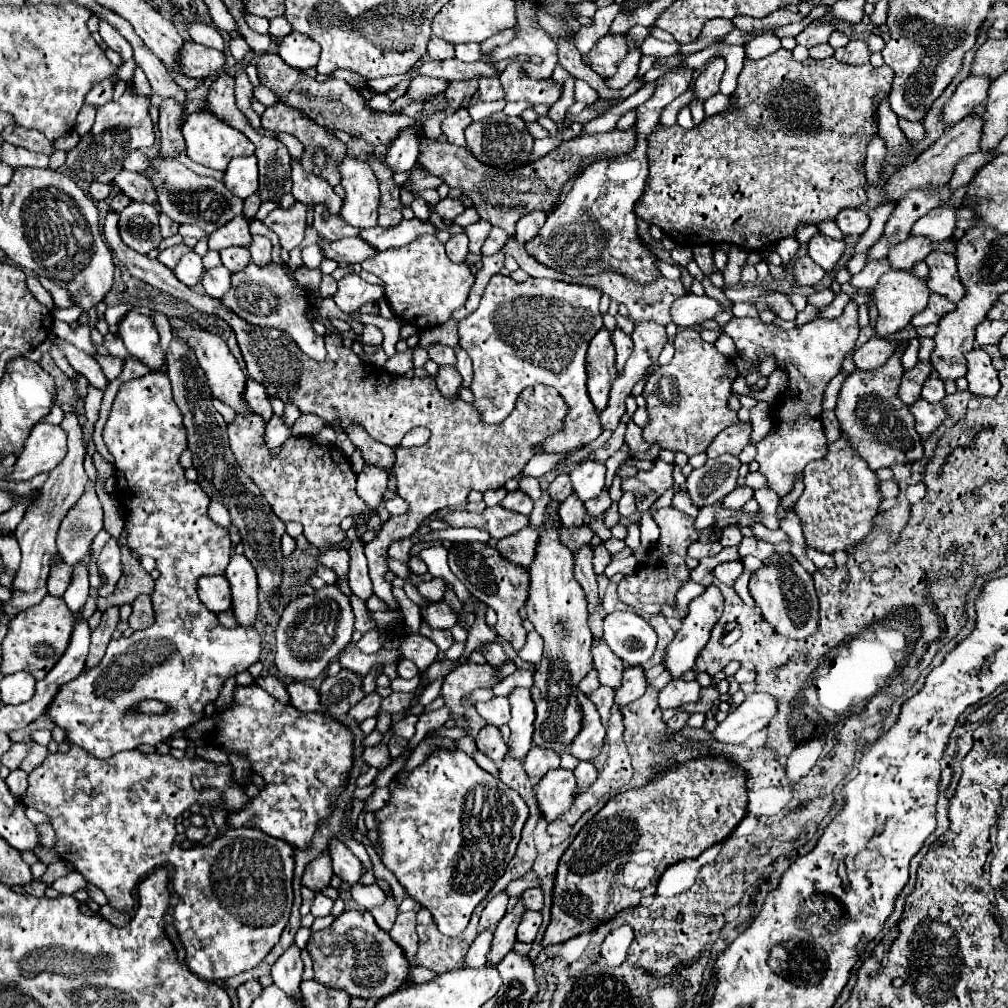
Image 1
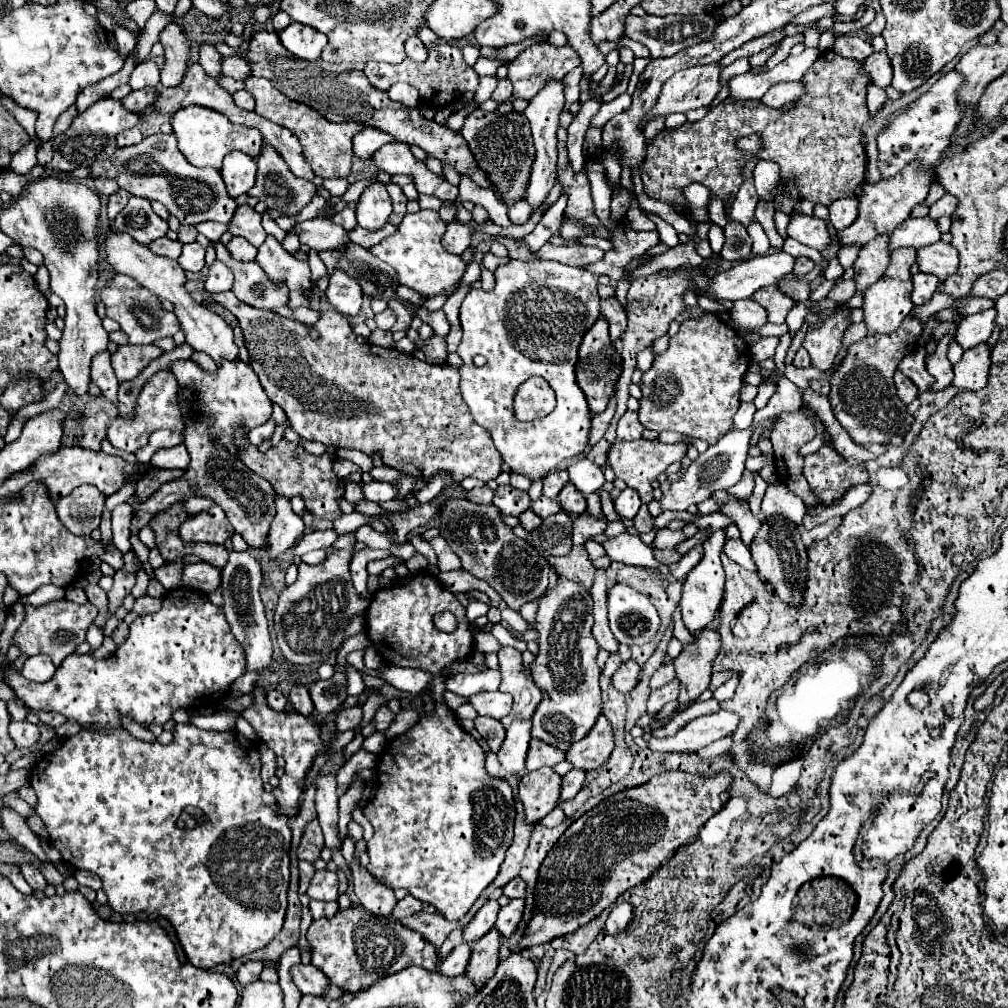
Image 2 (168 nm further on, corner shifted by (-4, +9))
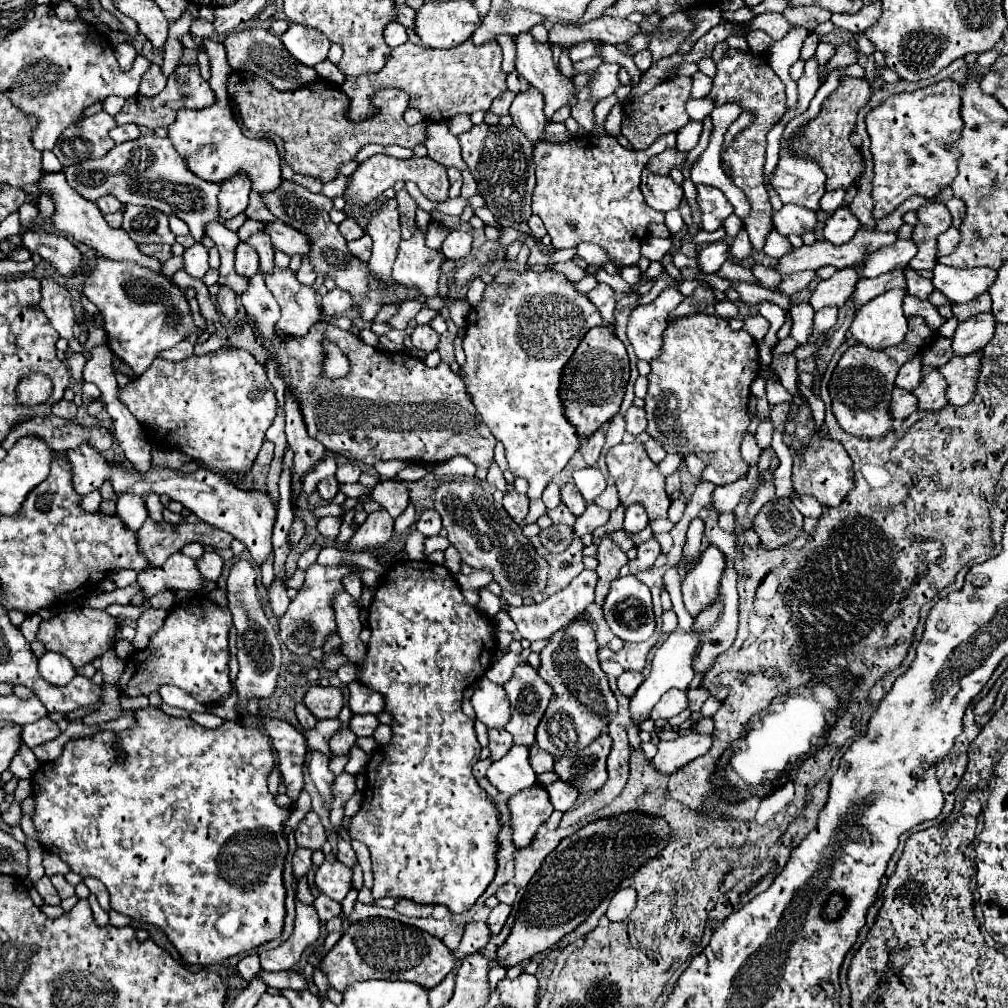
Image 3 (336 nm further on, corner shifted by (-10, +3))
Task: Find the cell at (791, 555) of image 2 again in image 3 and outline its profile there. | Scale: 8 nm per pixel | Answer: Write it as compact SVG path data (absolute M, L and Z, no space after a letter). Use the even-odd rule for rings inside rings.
M773 497L755 515L753 531L759 535L767 549L783 547L787 541L801 533L803 515L797 511L789 497Z

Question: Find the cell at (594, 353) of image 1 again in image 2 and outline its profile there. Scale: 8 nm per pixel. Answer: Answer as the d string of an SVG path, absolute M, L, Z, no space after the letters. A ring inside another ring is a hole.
M599 317L597 323L583 337L583 343L579 347L579 363L577 363L577 381L579 381L579 387L583 389L583 393L587 397L587 403L591 405L589 409L593 411L593 415L605 411L609 399L613 397L615 383L617 383L619 375L621 375L619 355L617 355L613 343L609 339L607 321L603 317Z

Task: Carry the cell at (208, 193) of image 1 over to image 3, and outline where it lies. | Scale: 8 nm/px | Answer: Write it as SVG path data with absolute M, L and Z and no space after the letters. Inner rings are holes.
M153 133L141 135L135 141L119 143L101 159L89 159L77 165L69 165L65 169L65 177L67 183L89 201L97 201L103 195L113 195L123 205L129 203L147 205L163 211L165 215L175 215L189 225L191 237L197 243L203 237L205 225L213 219L219 219L217 213L219 185L193 177L183 157L177 155L177 151L173 149L171 141L167 137L161 139Z

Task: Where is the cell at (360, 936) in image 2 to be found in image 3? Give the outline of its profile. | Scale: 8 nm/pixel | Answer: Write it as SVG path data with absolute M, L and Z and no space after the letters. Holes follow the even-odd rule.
M367 917L349 925L337 945L321 959L319 969L325 973L329 985L343 993L351 983L367 979L411 981L425 989L431 989L445 979L445 975L455 967L455 963L457 959L453 951L449 951L441 939L395 919Z

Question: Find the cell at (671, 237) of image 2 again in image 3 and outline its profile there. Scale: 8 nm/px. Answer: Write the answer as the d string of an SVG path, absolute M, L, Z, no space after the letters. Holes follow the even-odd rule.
M579 135L573 137L565 143L549 143L549 141L539 141L533 149L533 161L535 161L535 175L537 175L537 185L533 189L533 215L539 215L551 243L557 249L567 249L567 247L577 247L583 241L595 243L605 249L609 259L617 267L627 267L635 265L641 258L640 245L645 235L645 227L651 223L663 223L665 213L655 211L649 207L643 199L643 193L639 189L641 183L641 171L647 165L647 161L653 157L653 153L661 153L665 149L675 147L677 135L663 135L659 137L649 149L645 151L633 151L625 149L617 143L615 137L611 135Z

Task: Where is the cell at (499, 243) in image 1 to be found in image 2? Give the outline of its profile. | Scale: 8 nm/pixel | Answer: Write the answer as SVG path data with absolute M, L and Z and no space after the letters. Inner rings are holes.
M521 199L519 203L515 203L515 205L509 207L507 215L509 215L509 219L511 219L513 225L523 225L529 219L529 215L531 215L531 207L529 207L529 203L525 199Z

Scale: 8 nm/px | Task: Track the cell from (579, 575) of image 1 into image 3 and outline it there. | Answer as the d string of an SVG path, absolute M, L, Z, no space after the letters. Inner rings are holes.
M589 503L587 509L585 509L585 513L581 517L577 517L573 529L575 529L575 533L579 537L583 537L587 533L593 533L597 527L605 525L607 521L609 521L609 511L603 509L603 507L599 507L599 505L595 505L595 503Z

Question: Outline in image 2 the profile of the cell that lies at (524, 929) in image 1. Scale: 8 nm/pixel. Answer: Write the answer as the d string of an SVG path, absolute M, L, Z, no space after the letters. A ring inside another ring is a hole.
M513 899L507 907L503 907L499 911L495 927L501 931L503 937L511 937L515 933L515 929L519 927L519 923L523 919L523 911L525 911L525 901L523 899Z

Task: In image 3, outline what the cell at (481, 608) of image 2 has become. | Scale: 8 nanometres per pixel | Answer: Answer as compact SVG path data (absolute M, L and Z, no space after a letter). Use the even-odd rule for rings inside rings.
M487 587L479 589L479 595L481 595L481 601L479 601L479 609L483 611L483 615L487 617L495 617L499 611L501 611L501 601L497 595L493 595Z

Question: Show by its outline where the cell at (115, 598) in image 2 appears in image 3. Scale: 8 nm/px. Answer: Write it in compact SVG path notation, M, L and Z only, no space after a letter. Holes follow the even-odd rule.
M193 513L189 517L183 517L179 525L171 525L169 521L157 523L153 519L147 519L143 523L143 527L139 529L137 537L139 537L139 549L149 559L151 567L161 567L173 553L181 551L183 545L193 543L193 541L197 541L201 545L211 545L213 549L227 549L227 547L231 547L231 541L233 541L233 535L229 535L217 527L211 527L209 523L201 521L199 517L193 517Z

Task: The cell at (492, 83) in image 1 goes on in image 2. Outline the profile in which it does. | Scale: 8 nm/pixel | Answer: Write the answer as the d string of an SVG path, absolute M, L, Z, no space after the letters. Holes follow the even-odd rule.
M499 79L497 89L493 91L491 97L497 99L497 101L507 101L511 97L511 81L509 79Z

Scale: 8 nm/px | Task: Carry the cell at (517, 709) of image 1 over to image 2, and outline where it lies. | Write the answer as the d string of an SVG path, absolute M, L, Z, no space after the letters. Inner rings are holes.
M515 719L507 729L507 737L497 753L503 771L517 775L525 769L529 741L531 741L531 719Z

